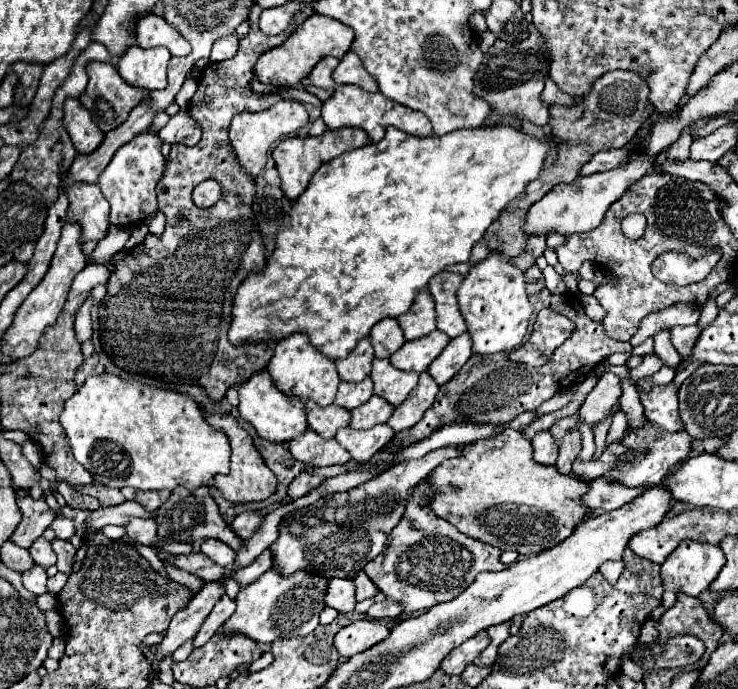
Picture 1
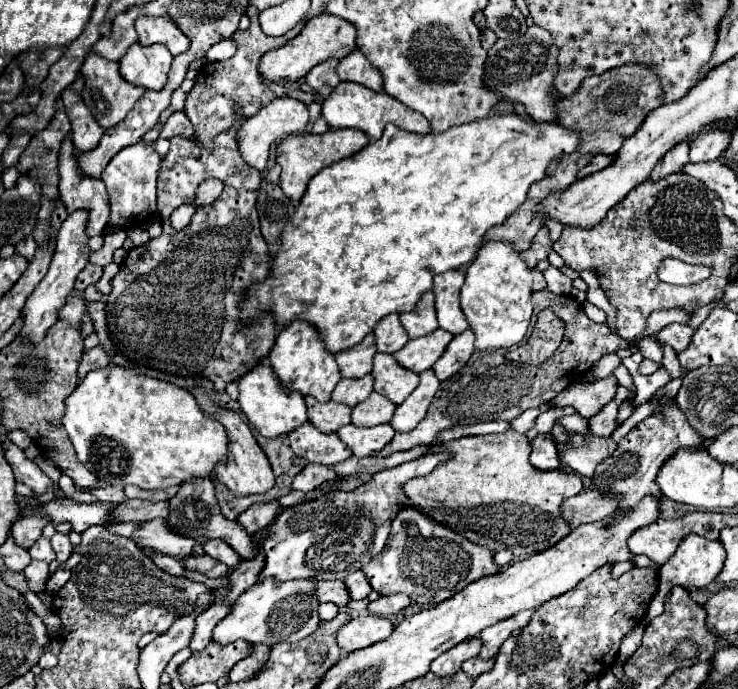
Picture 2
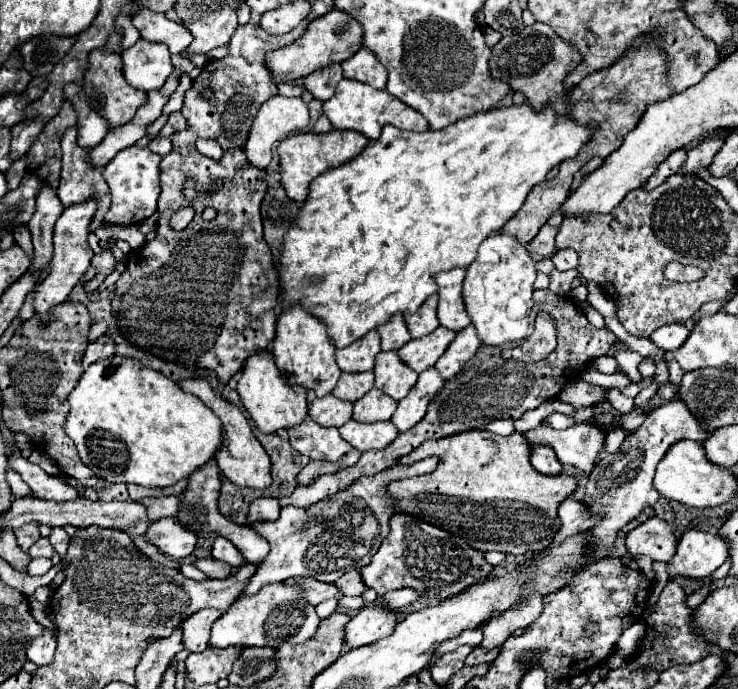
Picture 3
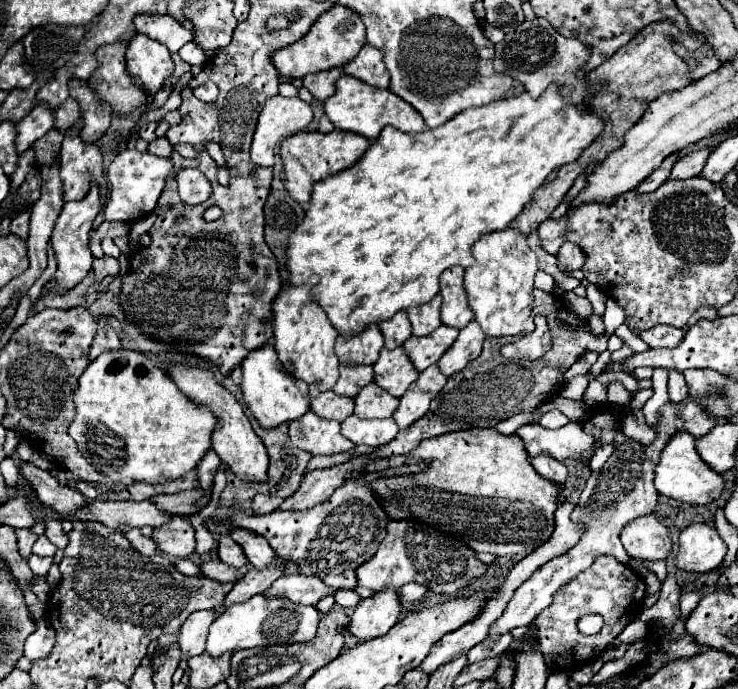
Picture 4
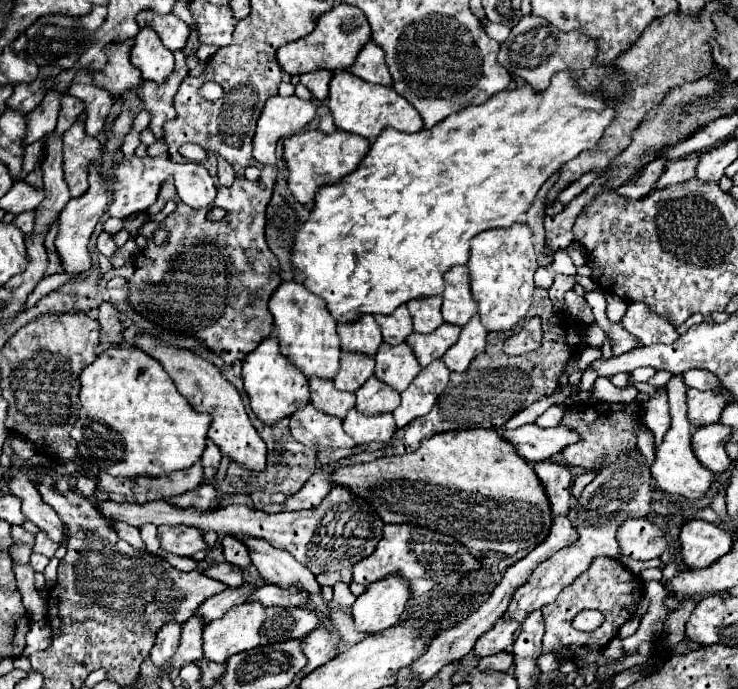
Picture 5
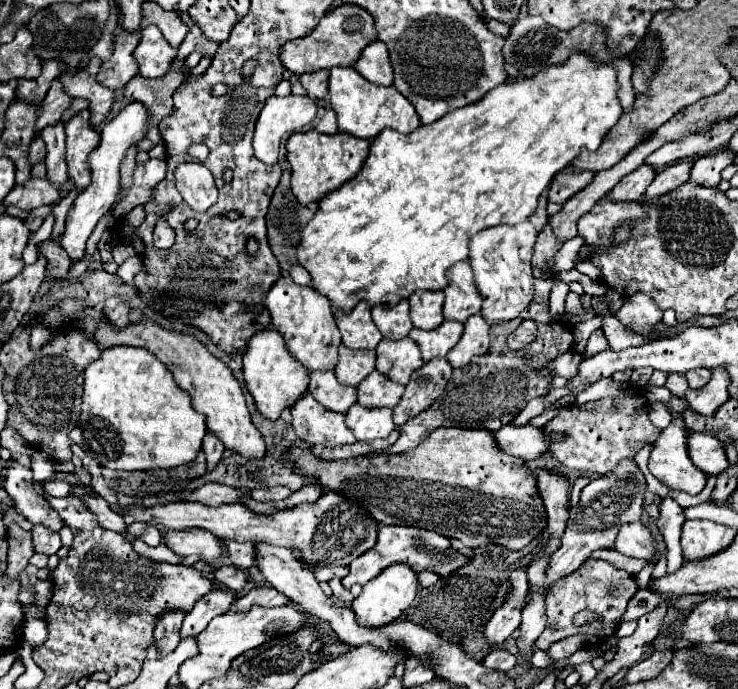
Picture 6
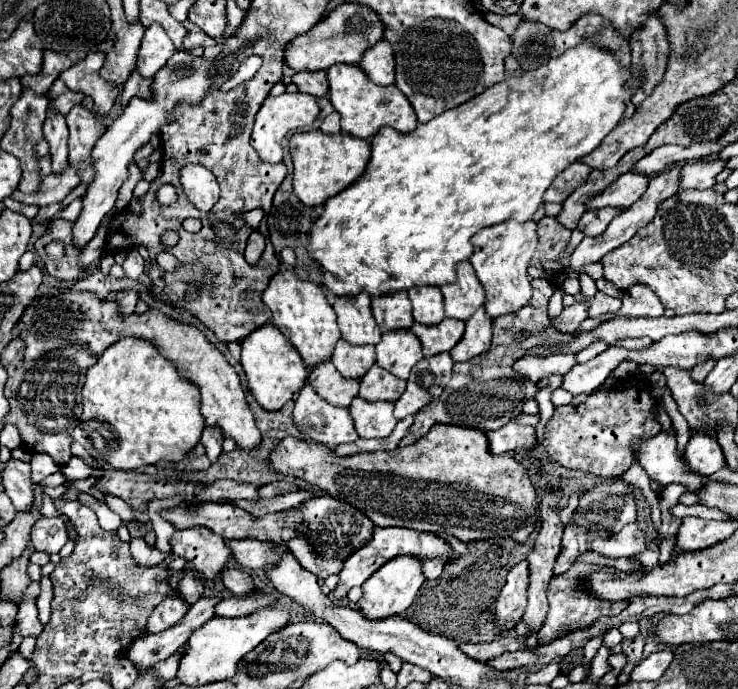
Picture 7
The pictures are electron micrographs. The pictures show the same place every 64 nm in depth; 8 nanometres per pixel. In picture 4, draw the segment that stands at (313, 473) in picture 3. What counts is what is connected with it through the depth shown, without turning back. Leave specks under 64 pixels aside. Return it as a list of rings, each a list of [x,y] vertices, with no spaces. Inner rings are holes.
[[[340,452],[336,456],[312,456],[308,470],[316,470],[316,468],[328,468],[340,462],[346,462],[350,458],[350,452]]]

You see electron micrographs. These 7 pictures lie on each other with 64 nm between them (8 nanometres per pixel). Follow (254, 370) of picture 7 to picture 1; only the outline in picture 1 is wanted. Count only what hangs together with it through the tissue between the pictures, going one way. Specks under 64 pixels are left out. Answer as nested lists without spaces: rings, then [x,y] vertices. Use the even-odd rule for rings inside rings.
[[[268,370],[264,372],[256,372],[256,376],[250,376],[248,382],[238,386],[238,396],[240,396],[240,416],[250,422],[256,432],[270,442],[288,442],[294,440],[296,436],[300,436],[308,424],[306,424],[306,408],[304,402],[296,396],[288,396],[284,392],[280,392],[276,388],[276,384],[272,384],[272,378],[268,374]]]

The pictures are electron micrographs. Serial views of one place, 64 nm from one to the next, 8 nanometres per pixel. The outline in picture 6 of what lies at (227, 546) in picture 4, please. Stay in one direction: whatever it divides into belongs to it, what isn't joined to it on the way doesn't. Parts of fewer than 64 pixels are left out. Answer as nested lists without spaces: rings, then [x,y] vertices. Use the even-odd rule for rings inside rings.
[[[224,540],[228,556],[234,566],[238,568],[252,568],[256,566],[256,542],[236,542]]]

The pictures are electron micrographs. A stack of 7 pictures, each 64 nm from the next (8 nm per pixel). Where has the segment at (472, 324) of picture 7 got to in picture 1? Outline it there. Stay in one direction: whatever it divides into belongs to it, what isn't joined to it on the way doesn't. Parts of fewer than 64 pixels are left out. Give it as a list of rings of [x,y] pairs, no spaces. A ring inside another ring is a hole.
[[[464,332],[462,336],[450,340],[448,348],[444,348],[444,352],[436,358],[436,364],[428,366],[428,372],[432,372],[432,378],[438,384],[444,384],[466,364],[470,356],[472,356],[472,340],[468,332]]]

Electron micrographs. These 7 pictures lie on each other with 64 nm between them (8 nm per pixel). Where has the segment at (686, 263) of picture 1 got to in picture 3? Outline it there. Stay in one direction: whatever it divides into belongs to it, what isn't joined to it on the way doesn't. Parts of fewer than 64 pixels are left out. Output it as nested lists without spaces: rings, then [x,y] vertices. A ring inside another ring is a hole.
[[[672,262],[666,266],[664,276],[674,282],[692,282],[692,280],[700,280],[700,276],[704,276],[704,272],[696,266],[684,266],[684,264]]]

